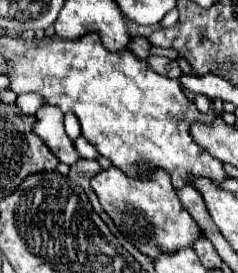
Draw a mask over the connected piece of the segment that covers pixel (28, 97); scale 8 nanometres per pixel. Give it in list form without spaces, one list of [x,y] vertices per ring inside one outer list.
[[[24,94],[24,96],[18,96],[16,98],[16,106],[22,114],[34,114],[40,106],[42,106],[42,96],[38,94]]]

